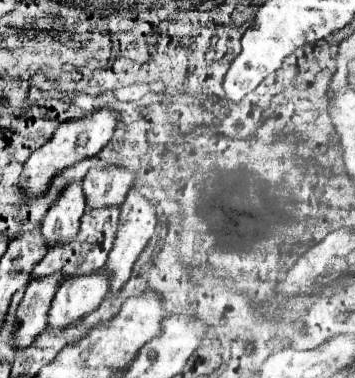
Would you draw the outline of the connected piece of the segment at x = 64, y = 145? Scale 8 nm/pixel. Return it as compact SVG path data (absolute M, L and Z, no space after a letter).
M105 106L101 110L95 110L87 116L81 116L81 118L73 118L73 120L65 120L61 122L53 136L47 140L47 144L43 144L43 148L35 150L31 154L31 158L25 162L23 166L23 176L21 176L21 188L29 194L29 196L41 196L47 186L49 186L49 180L51 176L55 176L57 172L61 172L63 168L79 162L81 158L85 156L93 156L97 154L113 136L115 132L115 126L119 122L119 112Z

